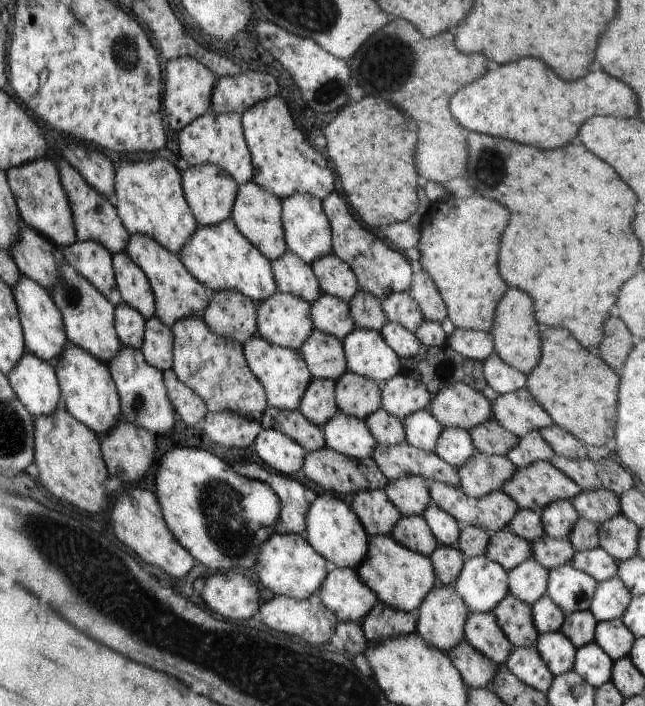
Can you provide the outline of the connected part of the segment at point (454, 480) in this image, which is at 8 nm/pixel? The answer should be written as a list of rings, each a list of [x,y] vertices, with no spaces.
[[[406,440],[389,447],[377,444],[371,459],[389,481],[402,475],[420,475],[430,482],[440,481],[460,488],[456,468],[444,462],[434,451],[418,450]]]

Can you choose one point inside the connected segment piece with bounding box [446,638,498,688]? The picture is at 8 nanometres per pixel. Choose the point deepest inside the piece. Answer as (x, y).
(476, 670)

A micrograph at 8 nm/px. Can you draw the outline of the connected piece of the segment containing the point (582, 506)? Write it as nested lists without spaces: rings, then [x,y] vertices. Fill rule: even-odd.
[[[608,489],[581,491],[571,500],[580,518],[597,526],[621,512],[619,496]]]

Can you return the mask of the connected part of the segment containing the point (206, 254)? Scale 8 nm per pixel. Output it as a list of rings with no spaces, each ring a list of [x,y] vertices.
[[[231,218],[214,226],[200,226],[199,224],[177,255],[186,270],[210,293],[217,290],[237,290],[258,305],[277,291],[271,260],[266,258],[236,228]]]

